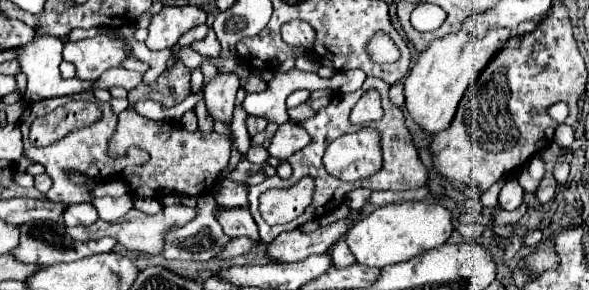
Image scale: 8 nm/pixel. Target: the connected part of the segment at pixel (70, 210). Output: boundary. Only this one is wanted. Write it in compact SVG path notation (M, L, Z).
M79 203L79 205L69 205L63 211L63 223L67 227L77 227L77 225L93 225L97 221L97 209L91 203Z

